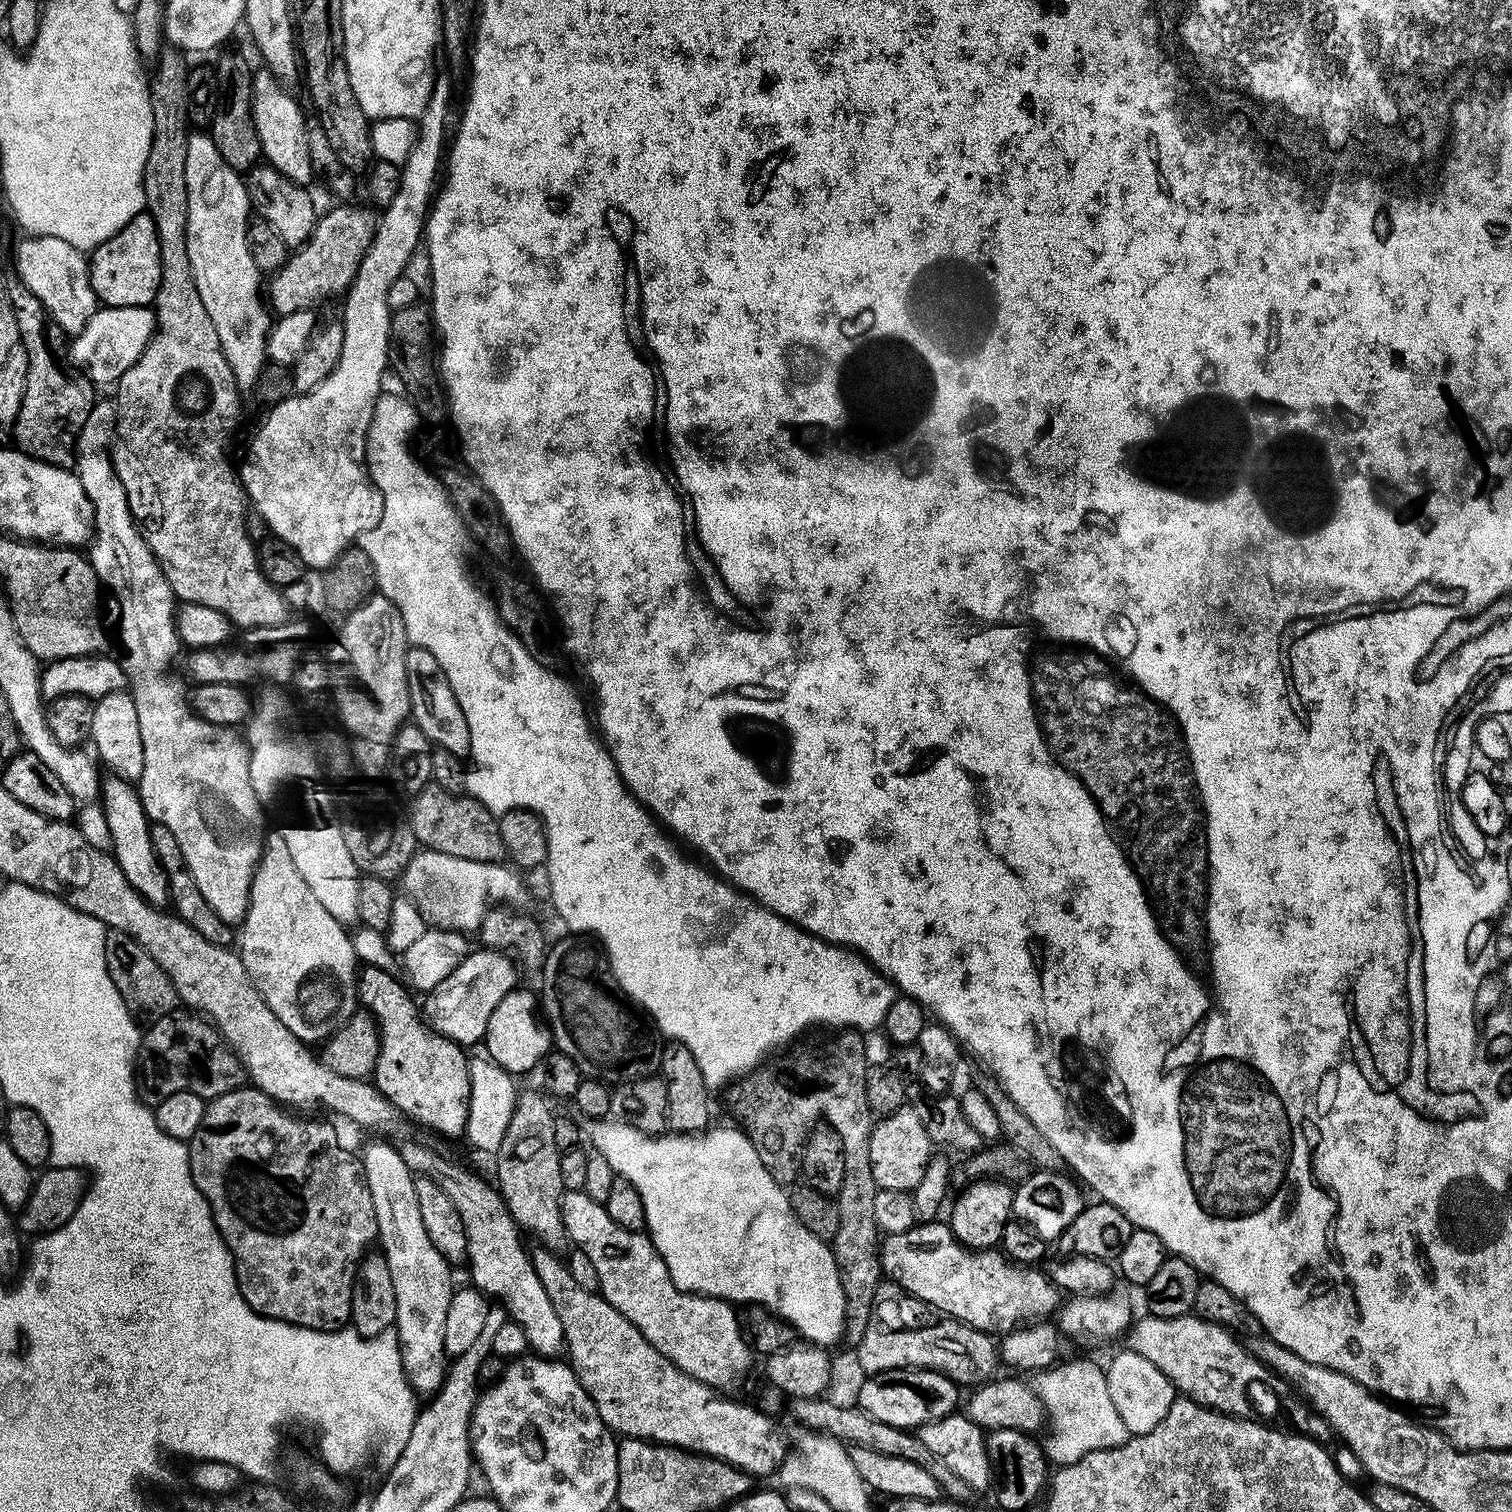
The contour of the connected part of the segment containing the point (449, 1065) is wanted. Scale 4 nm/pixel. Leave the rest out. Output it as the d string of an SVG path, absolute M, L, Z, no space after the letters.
M364 966L358 972L358 1000L376 1020L380 1030L380 1053L374 1073L376 1089L395 1106L397 1113L417 1120L426 1128L433 1128L444 1136L456 1136L465 1131L470 1110L471 1082L468 1073L469 1057L465 1049L450 1037L441 1036L426 1023L419 1003L412 1001L413 993L406 987L403 979L395 980L387 968Z

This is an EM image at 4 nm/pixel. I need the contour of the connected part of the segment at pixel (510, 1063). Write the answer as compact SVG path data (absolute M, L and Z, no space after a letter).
M523 986L508 992L498 1006L494 1007L482 1044L483 1047L488 1047L486 1056L497 1069L508 1074L530 1071L547 1054L548 1048L550 1052L553 1047L552 1029L548 1027L538 1011L537 993L535 996L534 993L527 992Z

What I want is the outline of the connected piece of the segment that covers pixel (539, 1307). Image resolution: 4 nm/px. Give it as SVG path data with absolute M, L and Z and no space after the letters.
M414 1144L410 1146L403 1145L401 1152L407 1168L414 1174L430 1175L434 1178L449 1176L452 1181L456 1182L455 1186L452 1186L451 1193L455 1204L459 1206L459 1216L462 1218L463 1228L467 1230L468 1254L466 1258L471 1266L470 1274L472 1276L471 1283L473 1287L479 1288L481 1292L489 1297L500 1296L506 1300L506 1302L504 1301L504 1306L507 1313L515 1320L515 1323L523 1326L523 1330L527 1334L529 1347L533 1351L549 1358L559 1355L564 1348L560 1319L549 1300L549 1296L545 1292L545 1288L542 1286L541 1280L537 1276L537 1272L532 1266L529 1251L525 1251L522 1246L520 1240L522 1232L519 1224L516 1223L516 1220L510 1214L504 1197L499 1193L499 1189L494 1187L490 1182L489 1185L484 1179L470 1172L468 1169L462 1168L458 1164L451 1164L450 1161L424 1144L418 1146Z

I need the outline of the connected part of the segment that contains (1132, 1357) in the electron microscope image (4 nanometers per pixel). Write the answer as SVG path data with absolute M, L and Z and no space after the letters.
M1125 1350L1118 1353L1106 1364L1106 1373L1114 1407L1130 1432L1137 1436L1154 1430L1154 1426L1166 1418L1170 1406L1178 1399L1176 1387L1170 1378L1154 1362L1150 1362L1150 1358L1142 1358L1142 1354L1137 1352Z

